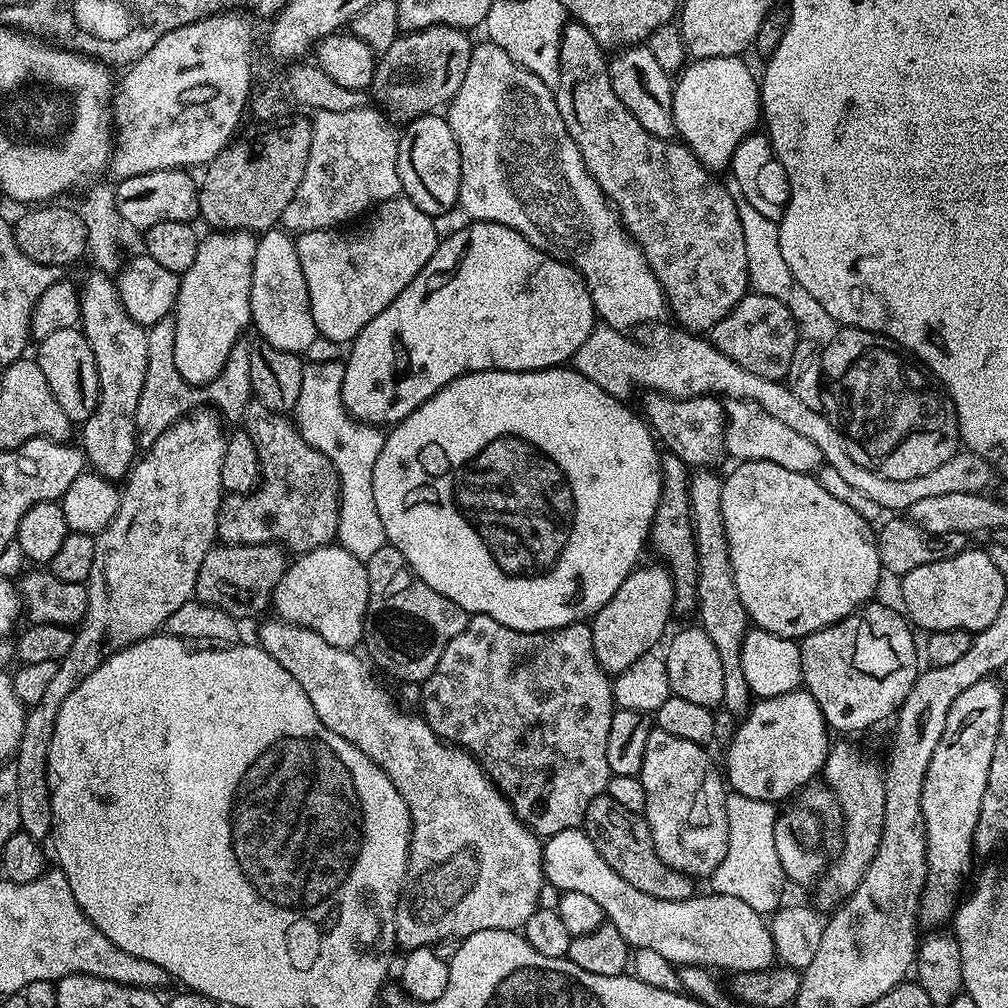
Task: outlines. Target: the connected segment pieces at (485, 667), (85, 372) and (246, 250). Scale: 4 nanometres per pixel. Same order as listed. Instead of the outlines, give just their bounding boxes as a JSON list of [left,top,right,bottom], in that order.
[[420,615,614,838],[34,327,100,422],[174,231,257,386]]

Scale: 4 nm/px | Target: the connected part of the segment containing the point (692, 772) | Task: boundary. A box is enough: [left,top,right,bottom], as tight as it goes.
[639,727,728,878]

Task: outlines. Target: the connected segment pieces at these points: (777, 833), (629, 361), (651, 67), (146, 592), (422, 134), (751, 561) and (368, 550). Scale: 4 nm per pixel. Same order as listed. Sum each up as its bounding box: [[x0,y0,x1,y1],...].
[[774,782,841,885],[571,322,994,514],[608,43,677,140],[14,410,226,842],[398,114,462,216],[722,460,882,640],[294,361,388,561]]

